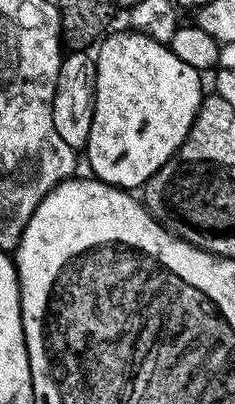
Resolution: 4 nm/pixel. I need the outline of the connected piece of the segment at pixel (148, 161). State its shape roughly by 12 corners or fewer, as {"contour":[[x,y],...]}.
{"contour":[[104,36],[85,156],[135,191],[205,90],[164,42]]}

